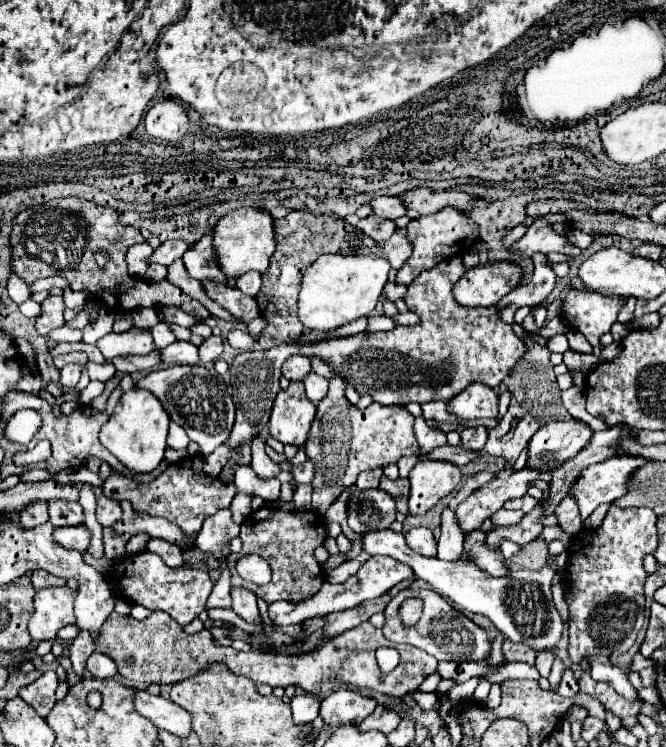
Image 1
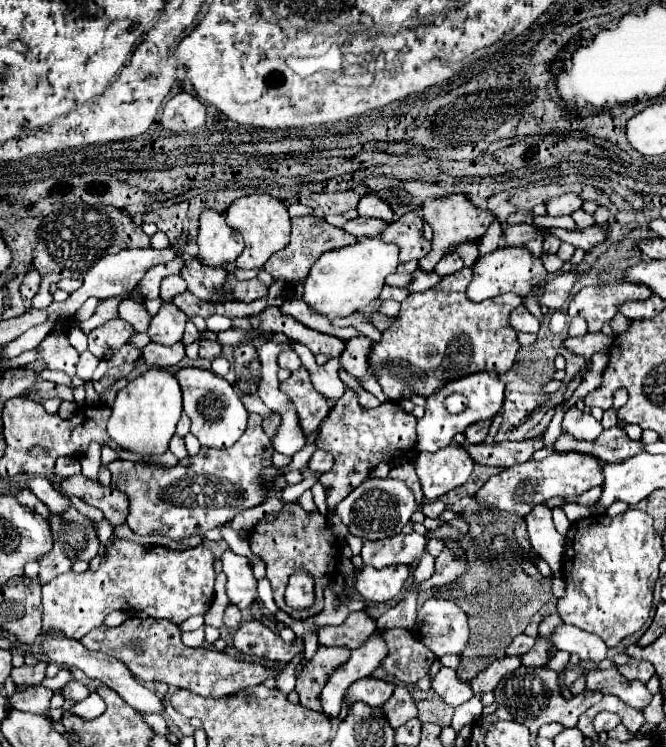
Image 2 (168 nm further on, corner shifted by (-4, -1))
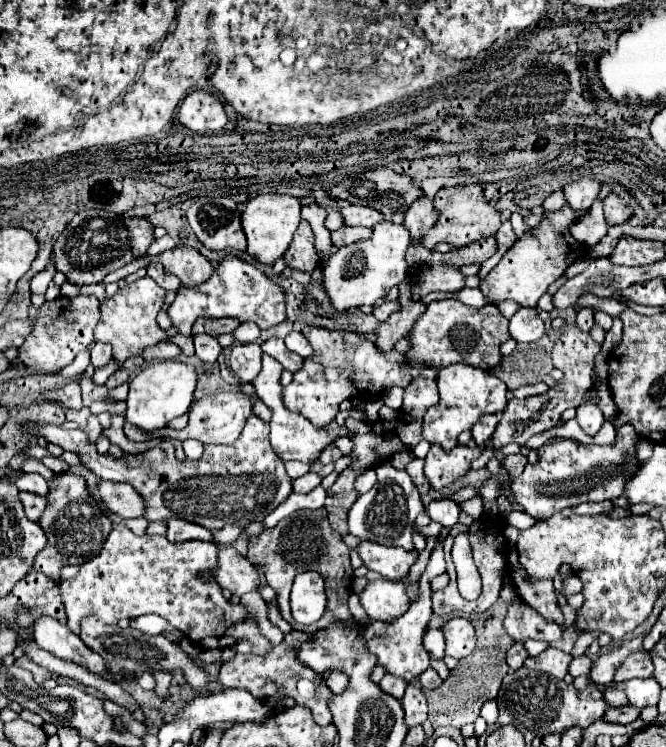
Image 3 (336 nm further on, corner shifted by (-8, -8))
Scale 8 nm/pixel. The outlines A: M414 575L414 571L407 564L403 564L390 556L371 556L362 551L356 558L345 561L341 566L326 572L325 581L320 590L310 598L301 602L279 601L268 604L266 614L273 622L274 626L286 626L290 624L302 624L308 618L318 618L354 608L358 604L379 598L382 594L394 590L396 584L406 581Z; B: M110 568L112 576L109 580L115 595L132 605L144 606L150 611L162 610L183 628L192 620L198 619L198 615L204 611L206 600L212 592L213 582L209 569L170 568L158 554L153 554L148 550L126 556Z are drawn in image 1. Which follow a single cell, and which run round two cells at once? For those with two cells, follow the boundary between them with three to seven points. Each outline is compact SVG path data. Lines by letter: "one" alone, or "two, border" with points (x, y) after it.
A: two, border (371, 557), (344, 581), (339, 583), (325, 581)
B: one

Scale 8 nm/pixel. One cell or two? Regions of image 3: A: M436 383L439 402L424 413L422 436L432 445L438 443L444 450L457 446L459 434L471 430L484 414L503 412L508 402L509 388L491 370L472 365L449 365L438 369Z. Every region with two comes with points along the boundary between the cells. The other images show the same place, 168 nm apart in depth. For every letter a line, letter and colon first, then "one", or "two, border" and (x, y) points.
A: one

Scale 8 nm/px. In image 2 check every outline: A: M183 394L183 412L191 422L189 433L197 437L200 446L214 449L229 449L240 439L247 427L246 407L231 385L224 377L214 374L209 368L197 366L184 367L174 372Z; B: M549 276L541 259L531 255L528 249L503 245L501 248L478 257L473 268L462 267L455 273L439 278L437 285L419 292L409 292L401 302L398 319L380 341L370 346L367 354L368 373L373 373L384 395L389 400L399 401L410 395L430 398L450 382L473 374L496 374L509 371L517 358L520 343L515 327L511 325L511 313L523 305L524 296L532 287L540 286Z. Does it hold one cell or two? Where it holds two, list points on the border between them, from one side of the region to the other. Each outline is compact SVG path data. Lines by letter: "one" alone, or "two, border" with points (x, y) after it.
A: one
B: two, border (472, 268), (472, 276), (465, 293), (474, 302), (507, 291), (523, 298)

